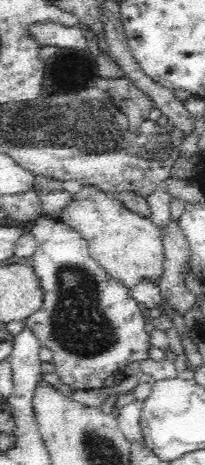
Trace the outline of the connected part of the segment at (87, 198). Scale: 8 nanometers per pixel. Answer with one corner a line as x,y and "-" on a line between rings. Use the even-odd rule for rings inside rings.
83,186
73,198
73,202
63,208
58,217
71,230
82,235
88,243
88,252
99,266
123,288
133,290
139,282
159,285
165,272
164,241
162,230
155,227
150,218
127,210
114,193
97,190
95,186

